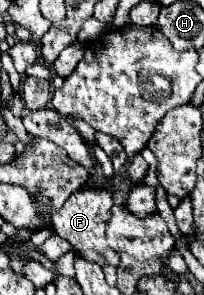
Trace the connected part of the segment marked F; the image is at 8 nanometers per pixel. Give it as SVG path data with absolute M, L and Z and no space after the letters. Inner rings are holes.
M84 189L76 191L68 197L68 201L62 205L58 213L52 215L52 229L56 235L66 239L76 253L82 257L96 261L98 265L114 263L114 255L108 253L110 247L104 241L104 221L110 217L110 207L114 205L110 193L106 189Z

